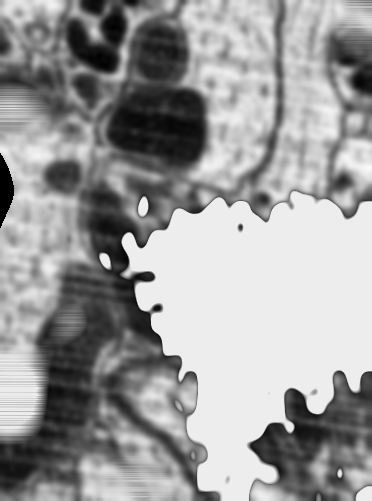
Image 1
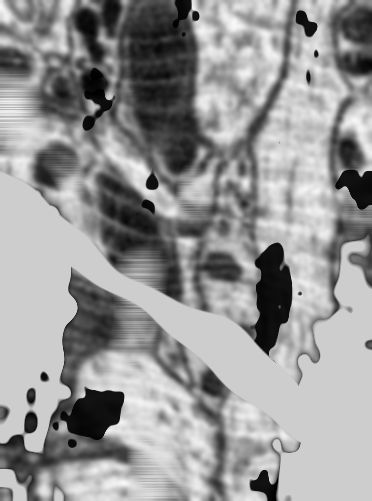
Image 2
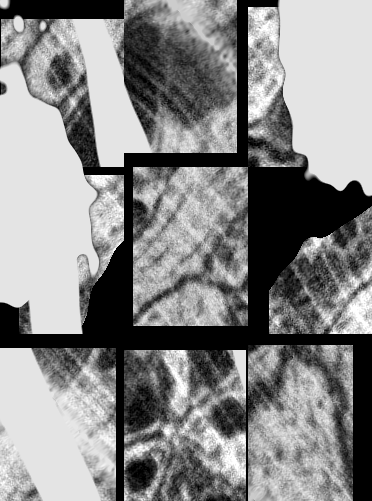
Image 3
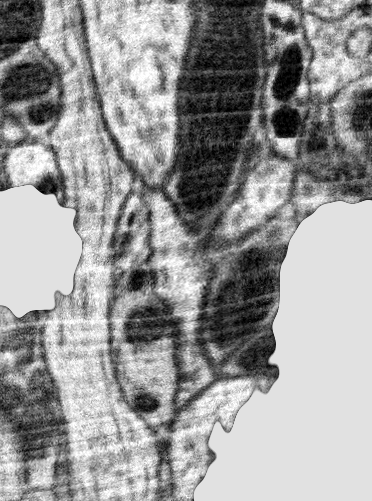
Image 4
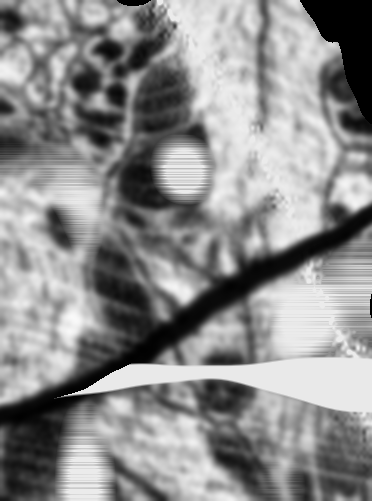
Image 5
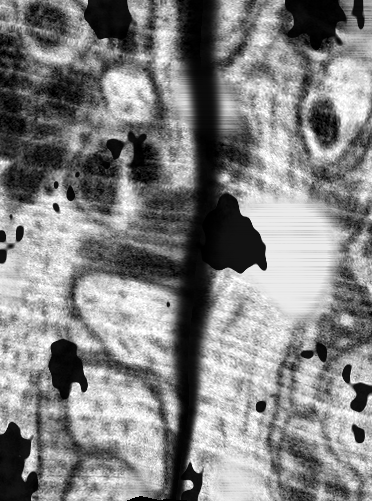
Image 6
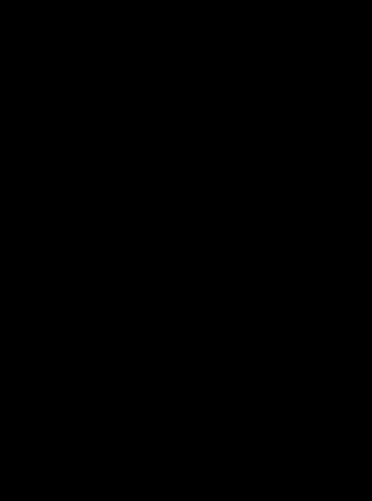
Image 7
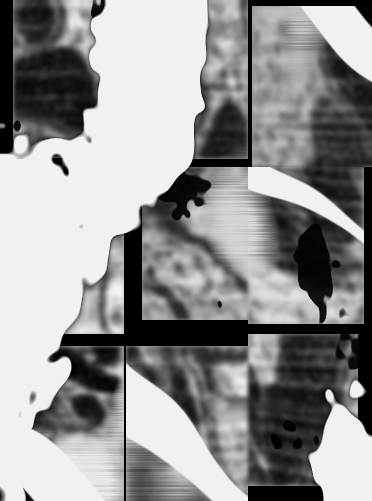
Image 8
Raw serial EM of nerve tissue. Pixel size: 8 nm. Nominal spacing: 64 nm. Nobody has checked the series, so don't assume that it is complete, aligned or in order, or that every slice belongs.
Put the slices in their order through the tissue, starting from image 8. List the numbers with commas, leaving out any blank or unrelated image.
8, 1, 5, 3, 2, 4, 6

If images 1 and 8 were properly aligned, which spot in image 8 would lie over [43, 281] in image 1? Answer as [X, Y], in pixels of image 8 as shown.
[296, 133]

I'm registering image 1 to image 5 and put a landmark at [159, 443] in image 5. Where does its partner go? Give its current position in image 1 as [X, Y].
[166, 403]

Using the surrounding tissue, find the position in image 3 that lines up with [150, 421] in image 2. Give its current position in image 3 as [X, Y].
[318, 479]

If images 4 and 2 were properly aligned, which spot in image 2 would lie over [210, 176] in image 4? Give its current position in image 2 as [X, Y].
[168, 143]

